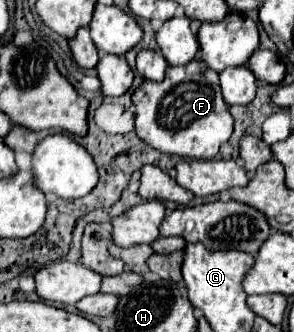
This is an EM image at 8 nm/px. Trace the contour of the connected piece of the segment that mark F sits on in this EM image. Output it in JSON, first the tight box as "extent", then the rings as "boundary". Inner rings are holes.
{"extent":[132,66,232,160],"boundary":[[[168,66],[162,82],[144,80],[132,94],[136,106],[136,134],[148,146],[182,158],[210,160],[232,136],[232,116],[216,82],[204,74],[190,74],[184,66]]]}

